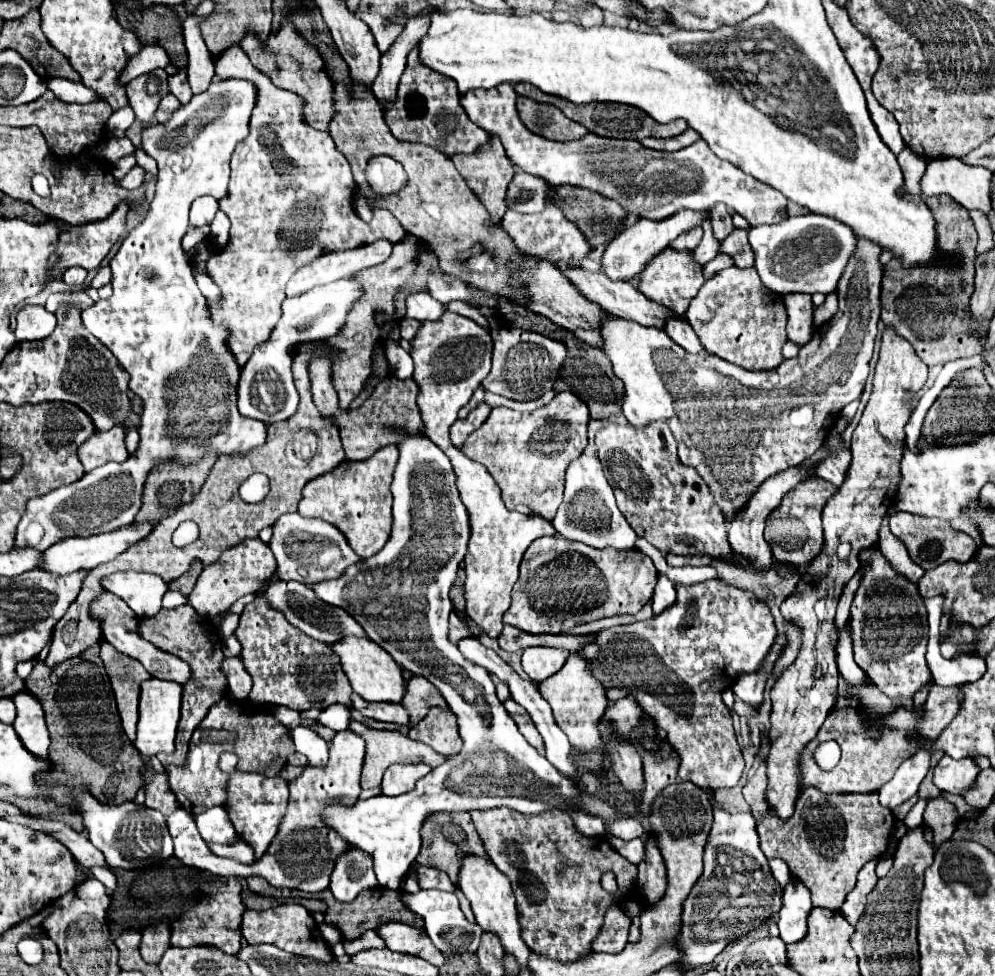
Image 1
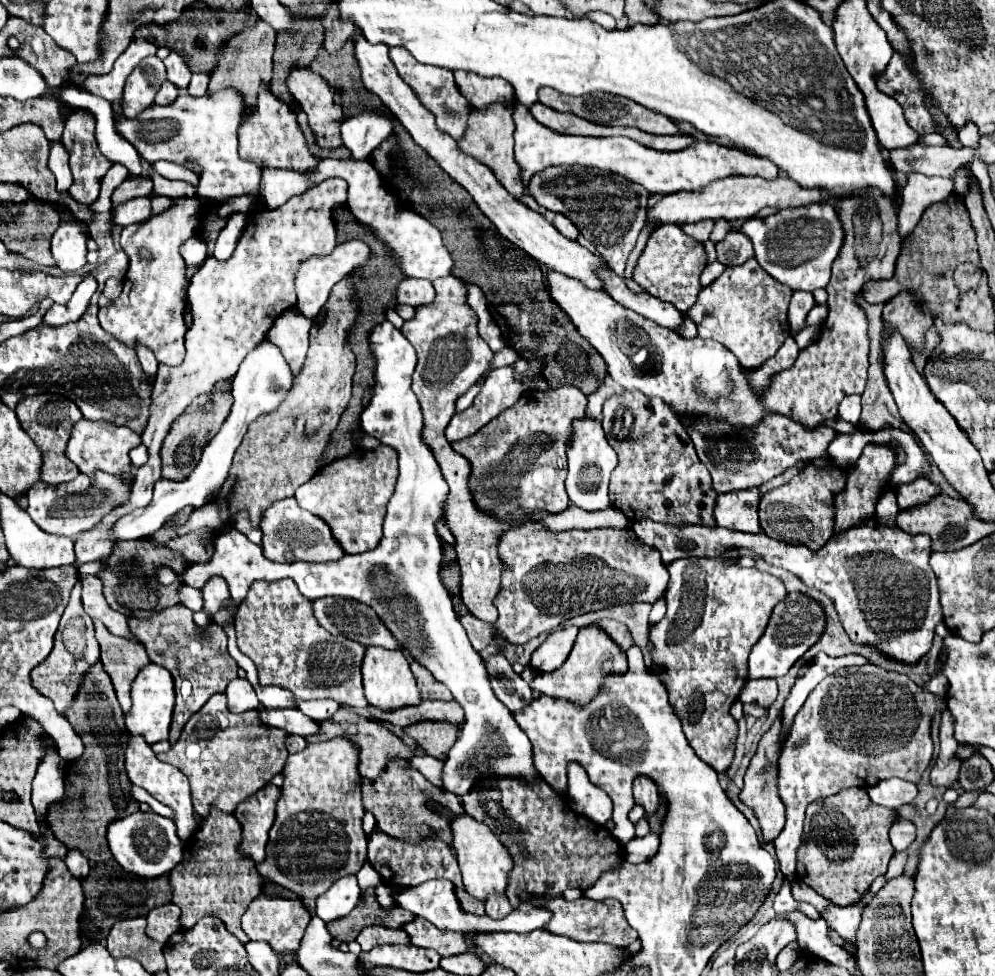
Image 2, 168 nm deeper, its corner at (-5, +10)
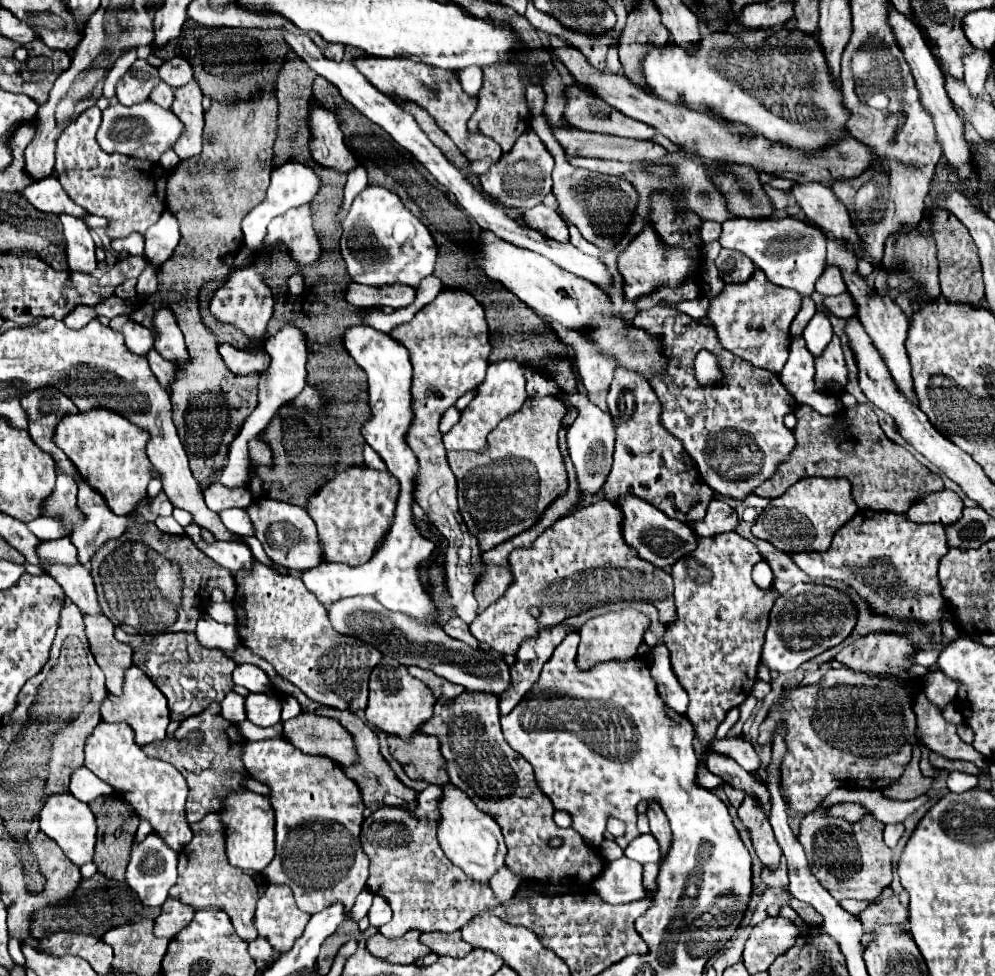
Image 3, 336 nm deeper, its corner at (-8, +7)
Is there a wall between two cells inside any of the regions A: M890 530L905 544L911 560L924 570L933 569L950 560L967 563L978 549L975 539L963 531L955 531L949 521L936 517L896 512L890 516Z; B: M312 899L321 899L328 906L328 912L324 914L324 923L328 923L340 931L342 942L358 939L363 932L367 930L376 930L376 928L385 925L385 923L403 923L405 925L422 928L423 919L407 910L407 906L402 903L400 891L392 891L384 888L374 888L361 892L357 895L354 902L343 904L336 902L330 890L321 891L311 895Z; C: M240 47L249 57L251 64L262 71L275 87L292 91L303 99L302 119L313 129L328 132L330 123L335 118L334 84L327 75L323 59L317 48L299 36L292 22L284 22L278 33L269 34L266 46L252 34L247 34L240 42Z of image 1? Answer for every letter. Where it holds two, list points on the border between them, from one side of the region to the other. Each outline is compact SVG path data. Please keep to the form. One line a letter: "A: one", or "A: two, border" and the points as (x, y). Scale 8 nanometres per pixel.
A: one
B: one
C: one

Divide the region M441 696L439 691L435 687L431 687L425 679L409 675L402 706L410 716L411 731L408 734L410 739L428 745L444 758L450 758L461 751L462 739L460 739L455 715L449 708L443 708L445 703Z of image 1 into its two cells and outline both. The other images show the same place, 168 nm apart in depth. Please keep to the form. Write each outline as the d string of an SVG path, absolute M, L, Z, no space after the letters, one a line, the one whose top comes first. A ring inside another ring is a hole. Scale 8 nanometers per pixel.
M409 675L402 706L409 713L410 725L420 723L431 708L444 709L445 703L441 696L425 679Z
M431 708L420 723L410 728L410 739L428 745L444 758L453 757L462 749L457 720L449 708Z

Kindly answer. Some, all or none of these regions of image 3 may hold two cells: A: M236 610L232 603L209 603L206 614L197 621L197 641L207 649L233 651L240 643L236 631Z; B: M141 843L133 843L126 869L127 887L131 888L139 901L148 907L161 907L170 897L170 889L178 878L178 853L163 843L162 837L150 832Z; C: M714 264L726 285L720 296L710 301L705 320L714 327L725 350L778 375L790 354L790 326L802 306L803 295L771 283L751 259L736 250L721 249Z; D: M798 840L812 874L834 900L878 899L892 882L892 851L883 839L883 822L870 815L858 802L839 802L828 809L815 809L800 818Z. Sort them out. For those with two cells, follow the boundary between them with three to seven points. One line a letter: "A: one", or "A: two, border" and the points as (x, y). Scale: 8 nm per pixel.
A: two, border (206, 612), (211, 618), (219, 622), (235, 625)
B: one
C: two, border (756, 269), (746, 281), (726, 284)
D: two, border (828, 809), (827, 814), (829, 816), (837, 816), (848, 822), (853, 822), (868, 814)

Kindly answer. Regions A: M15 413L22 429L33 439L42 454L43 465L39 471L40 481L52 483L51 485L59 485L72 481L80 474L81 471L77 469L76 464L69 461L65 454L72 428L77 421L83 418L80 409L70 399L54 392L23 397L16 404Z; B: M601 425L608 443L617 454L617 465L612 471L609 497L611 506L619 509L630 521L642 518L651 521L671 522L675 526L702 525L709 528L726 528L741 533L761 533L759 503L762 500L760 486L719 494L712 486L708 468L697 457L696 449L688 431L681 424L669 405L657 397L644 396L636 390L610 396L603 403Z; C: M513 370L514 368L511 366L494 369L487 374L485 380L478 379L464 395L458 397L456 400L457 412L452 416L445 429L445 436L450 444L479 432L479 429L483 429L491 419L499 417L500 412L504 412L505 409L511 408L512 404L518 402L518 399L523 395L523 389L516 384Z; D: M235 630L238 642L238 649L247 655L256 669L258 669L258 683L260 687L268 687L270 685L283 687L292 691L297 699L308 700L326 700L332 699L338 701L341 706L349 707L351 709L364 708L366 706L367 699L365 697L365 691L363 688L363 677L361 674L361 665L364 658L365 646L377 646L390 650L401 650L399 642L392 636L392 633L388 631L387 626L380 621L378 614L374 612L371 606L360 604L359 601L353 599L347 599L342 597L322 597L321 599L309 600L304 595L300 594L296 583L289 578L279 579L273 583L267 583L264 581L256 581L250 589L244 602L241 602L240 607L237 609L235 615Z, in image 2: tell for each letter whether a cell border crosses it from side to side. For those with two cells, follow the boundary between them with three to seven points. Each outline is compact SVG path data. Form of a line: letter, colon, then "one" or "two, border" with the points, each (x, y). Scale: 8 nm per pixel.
A: one
B: two, border (718, 493), (712, 513), (717, 525)
C: two, border (484, 380), (471, 403), (463, 410), (457, 412)
D: two, border (311, 600), (313, 616), (324, 628), (334, 635), (356, 640), (364, 646)

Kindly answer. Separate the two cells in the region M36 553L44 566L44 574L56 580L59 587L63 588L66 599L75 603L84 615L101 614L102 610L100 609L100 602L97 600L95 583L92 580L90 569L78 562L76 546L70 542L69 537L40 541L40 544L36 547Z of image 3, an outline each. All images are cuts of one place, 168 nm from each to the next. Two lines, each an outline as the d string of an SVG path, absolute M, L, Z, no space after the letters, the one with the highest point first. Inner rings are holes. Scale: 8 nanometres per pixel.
M69 537L50 541L40 541L36 547L41 564L61 563L67 565L77 565L78 557L76 546L70 542Z
M47 564L44 574L51 576L63 588L66 599L75 603L84 615L101 614L95 583L86 565Z

